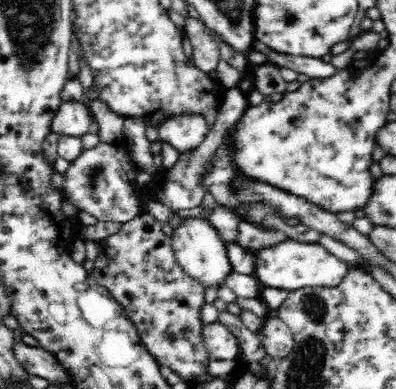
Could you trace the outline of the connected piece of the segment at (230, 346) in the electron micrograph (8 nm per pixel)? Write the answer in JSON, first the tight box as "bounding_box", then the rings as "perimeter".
{"bounding_box":[202,321,241,361],"perimeter":[[[222,321],[206,323],[202,328],[202,337],[212,359],[241,361],[238,339]]]}

